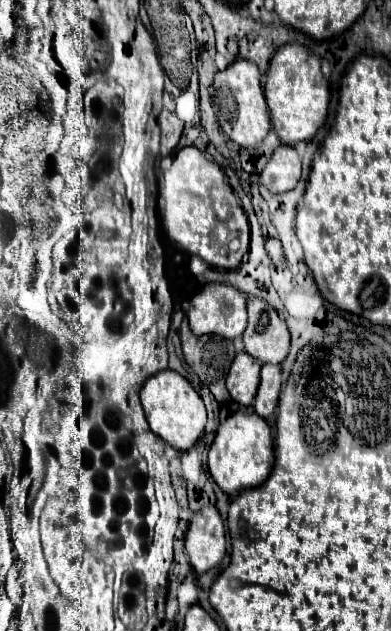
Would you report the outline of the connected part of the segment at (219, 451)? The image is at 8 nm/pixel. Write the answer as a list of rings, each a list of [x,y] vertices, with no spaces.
[[[227,402],[221,406],[217,436],[209,450],[209,474],[217,482],[217,486],[235,496],[241,490],[259,486],[271,474],[275,454],[273,454],[273,434],[269,424],[257,416],[257,412],[249,406],[241,406],[237,402]]]

